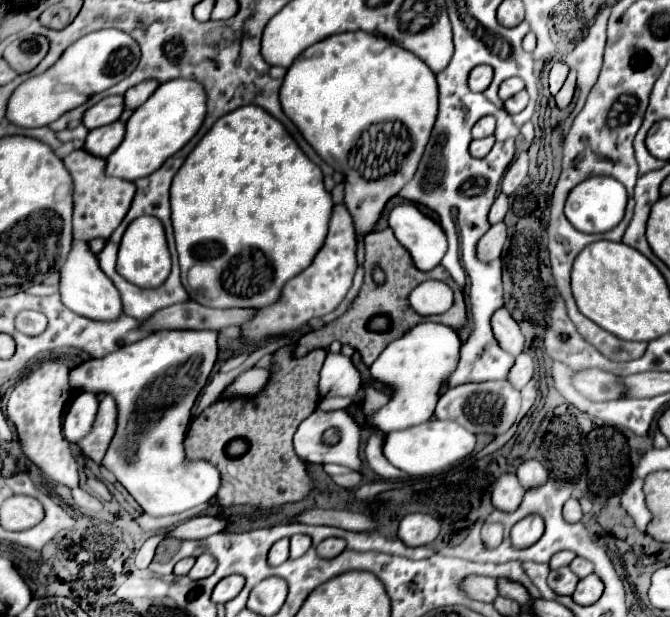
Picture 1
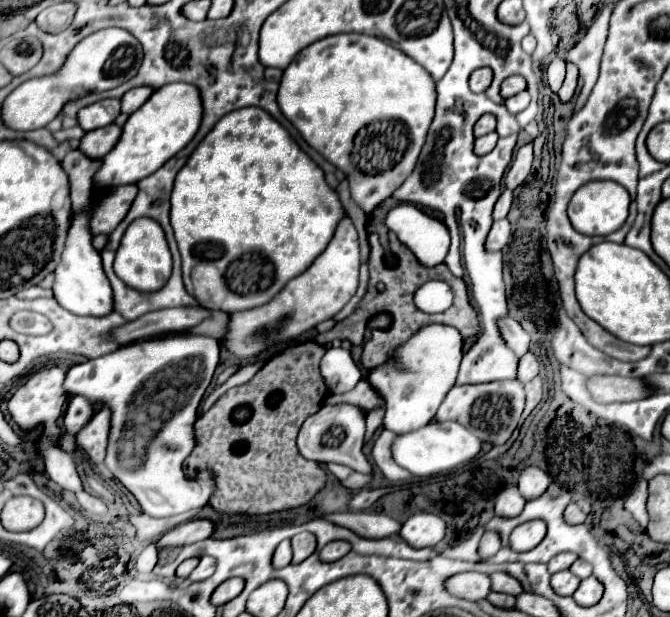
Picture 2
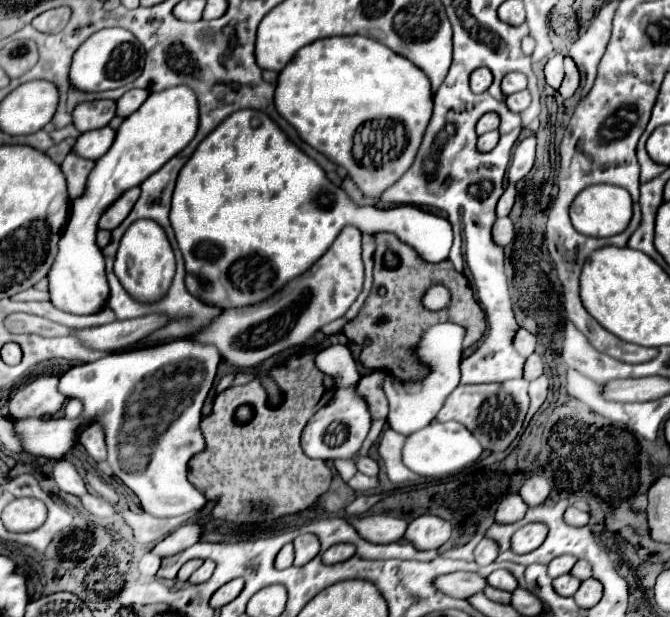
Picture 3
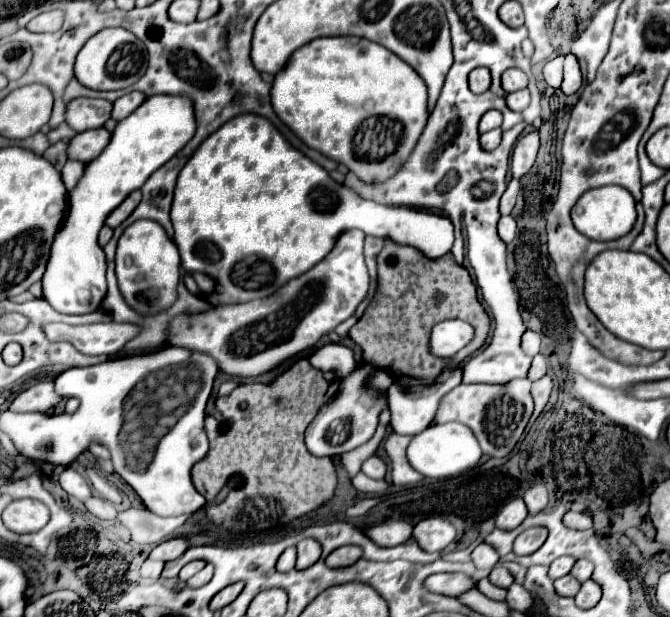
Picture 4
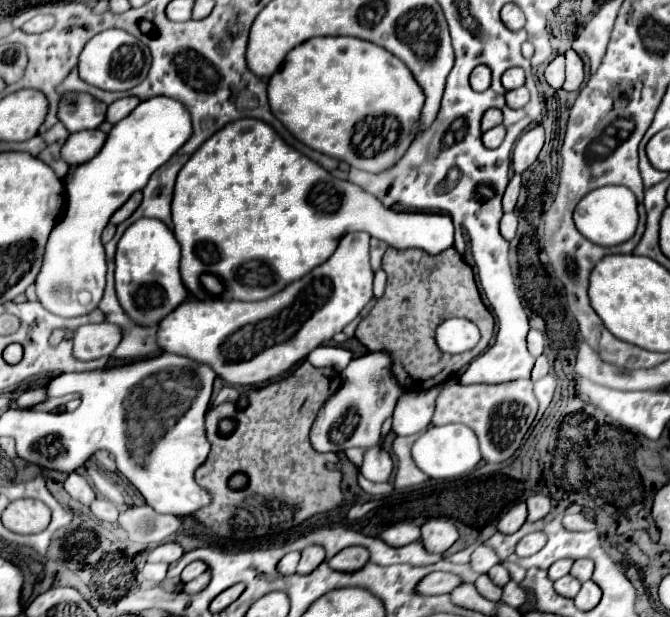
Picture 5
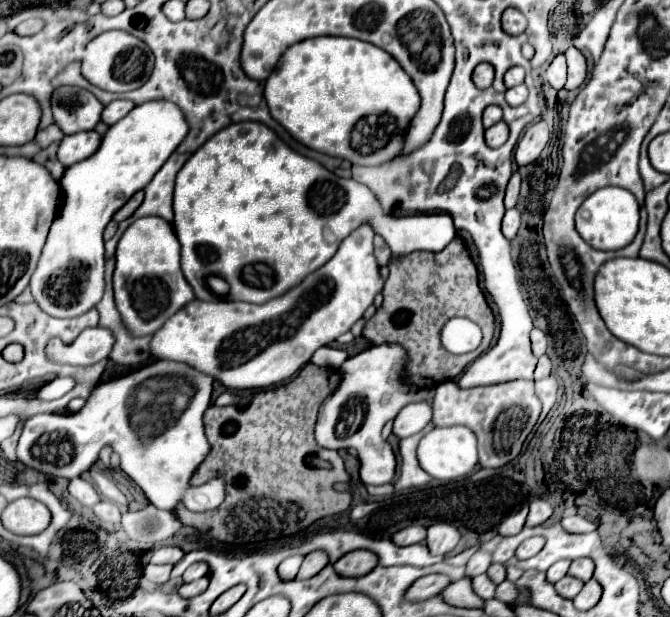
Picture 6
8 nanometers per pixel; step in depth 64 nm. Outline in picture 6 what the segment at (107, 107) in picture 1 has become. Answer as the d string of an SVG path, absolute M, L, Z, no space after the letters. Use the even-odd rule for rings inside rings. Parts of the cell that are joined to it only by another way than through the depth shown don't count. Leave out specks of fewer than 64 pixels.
M58 86L50 96L50 106L54 122L64 134L94 130L104 108L92 92L78 86Z

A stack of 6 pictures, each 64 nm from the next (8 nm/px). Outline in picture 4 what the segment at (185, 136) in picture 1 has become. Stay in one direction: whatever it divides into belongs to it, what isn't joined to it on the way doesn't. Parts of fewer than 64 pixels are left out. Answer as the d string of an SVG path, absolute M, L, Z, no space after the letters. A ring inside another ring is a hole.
M150 96L132 112L132 116L124 118L116 124L112 138L104 152L86 164L82 178L70 190L68 196L68 214L64 224L54 236L54 242L50 246L50 258L46 264L46 272L42 276L42 296L44 300L60 314L88 314L92 310L100 308L102 298L106 296L106 258L104 250L98 244L98 232L104 226L108 214L122 204L122 200L144 186L144 182L150 178L154 170L164 166L176 152L184 148L184 144L194 136L196 122L192 112L192 102L186 96Z

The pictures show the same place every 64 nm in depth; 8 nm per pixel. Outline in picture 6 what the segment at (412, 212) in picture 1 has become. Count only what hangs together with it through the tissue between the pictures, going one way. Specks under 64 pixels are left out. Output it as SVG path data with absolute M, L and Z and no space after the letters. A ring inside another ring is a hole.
M260 122L230 124L220 130L188 158L176 176L172 224L182 244L182 272L196 294L200 294L198 280L204 280L208 274L216 274L230 282L226 300L232 298L264 304L278 298L300 284L308 274L322 268L336 254L340 242L366 220L370 220L370 224L374 224L374 232L388 242L394 258L408 256L416 250L440 252L456 236L448 214L416 214L404 218L384 216L368 186L352 178L338 178L316 160L294 152Z

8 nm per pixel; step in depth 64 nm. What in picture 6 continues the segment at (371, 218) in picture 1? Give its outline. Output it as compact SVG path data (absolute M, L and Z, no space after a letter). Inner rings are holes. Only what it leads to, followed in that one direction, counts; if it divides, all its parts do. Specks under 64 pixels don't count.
M318 36L290 46L276 62L264 84L264 98L272 118L282 124L292 138L308 148L350 160L352 164L376 166L396 158L404 146L404 134L420 108L420 96L410 76L382 48L356 38Z

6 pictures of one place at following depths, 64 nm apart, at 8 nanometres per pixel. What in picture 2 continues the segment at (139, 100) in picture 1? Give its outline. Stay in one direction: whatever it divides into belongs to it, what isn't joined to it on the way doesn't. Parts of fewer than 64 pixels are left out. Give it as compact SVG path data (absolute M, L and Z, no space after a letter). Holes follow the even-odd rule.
M142 86L142 88L132 88L132 90L128 90L124 96L122 96L122 114L132 114L132 112L136 112L148 98L150 98L150 94L152 94L154 90L152 88L146 88L146 86Z

